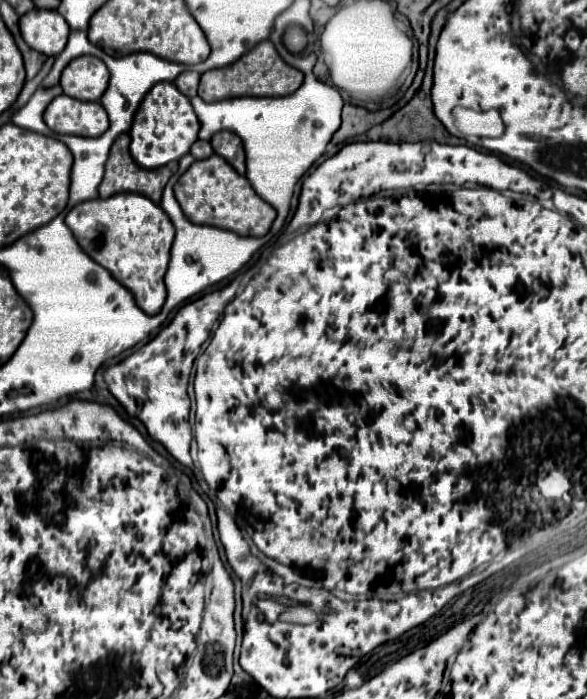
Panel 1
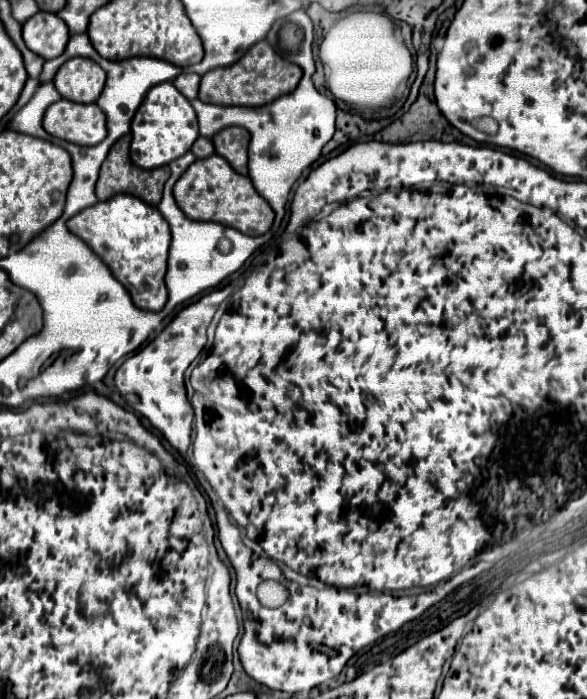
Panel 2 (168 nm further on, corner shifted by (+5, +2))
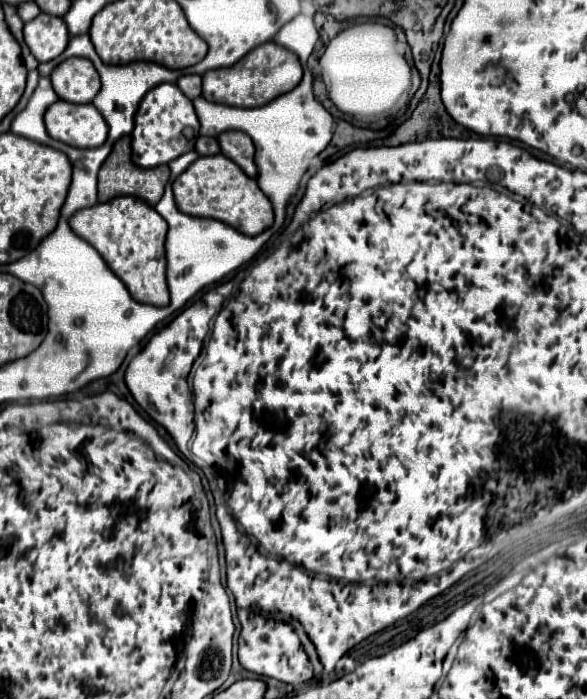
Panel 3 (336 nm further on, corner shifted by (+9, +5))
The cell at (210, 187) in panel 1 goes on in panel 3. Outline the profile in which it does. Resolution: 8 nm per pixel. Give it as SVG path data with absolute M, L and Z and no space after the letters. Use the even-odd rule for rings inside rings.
M224 155L198 157L172 185L176 205L186 215L218 219L244 235L260 235L274 223L274 211L270 199L260 191L258 183L244 175L236 163Z

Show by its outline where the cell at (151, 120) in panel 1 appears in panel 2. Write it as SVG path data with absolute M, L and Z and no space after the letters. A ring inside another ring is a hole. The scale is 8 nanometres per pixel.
M172 82L156 84L148 90L144 102L136 110L132 118L132 144L130 158L140 168L158 168L164 166L190 150L194 140L198 138L198 122L196 112L190 106L188 98L184 98Z

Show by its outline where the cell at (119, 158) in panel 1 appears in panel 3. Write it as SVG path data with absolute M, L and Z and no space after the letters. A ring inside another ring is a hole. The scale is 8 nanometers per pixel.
M122 137L114 143L112 153L104 161L98 173L98 201L108 201L116 195L136 195L138 199L144 199L150 205L156 205L164 193L164 187L170 179L170 169L168 165L160 165L154 169L144 169L136 167L130 159L130 137Z

